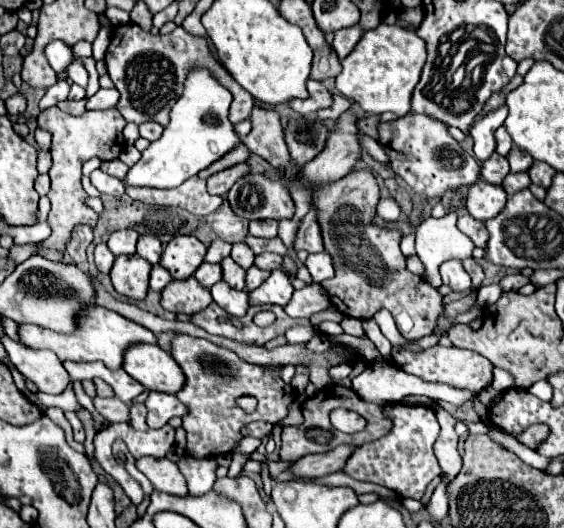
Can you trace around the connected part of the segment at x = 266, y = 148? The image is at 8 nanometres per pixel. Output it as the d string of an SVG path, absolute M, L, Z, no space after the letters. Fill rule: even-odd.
M254 105L250 121L252 121L252 131L244 137L246 147L252 153L268 159L274 169L286 167L284 177L292 177L300 167L290 165L290 153L284 143L284 131L280 125L278 111Z

